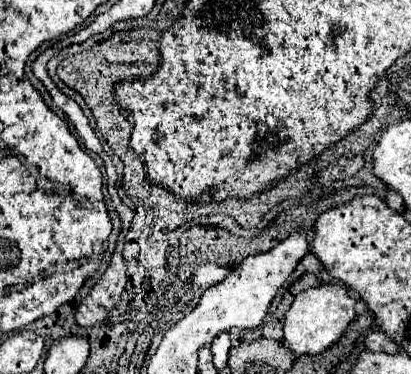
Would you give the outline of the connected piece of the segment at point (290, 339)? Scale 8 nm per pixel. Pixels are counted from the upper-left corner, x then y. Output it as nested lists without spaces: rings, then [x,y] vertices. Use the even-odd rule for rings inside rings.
[[[319,284],[315,288],[307,288],[295,296],[291,308],[285,312],[285,336],[283,344],[293,350],[297,356],[301,354],[319,354],[335,344],[349,322],[355,318],[355,298],[341,284]]]

